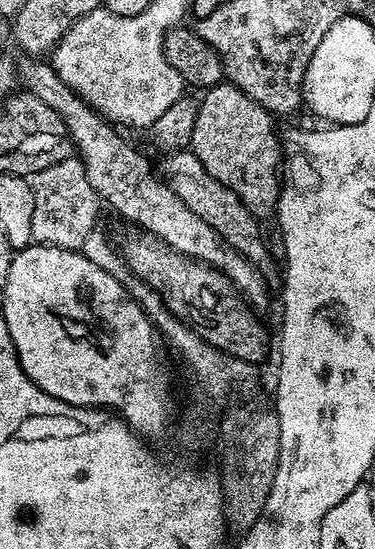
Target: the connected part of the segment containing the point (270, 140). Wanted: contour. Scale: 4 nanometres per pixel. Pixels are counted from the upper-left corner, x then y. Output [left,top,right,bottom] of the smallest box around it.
[191,81,282,221]

